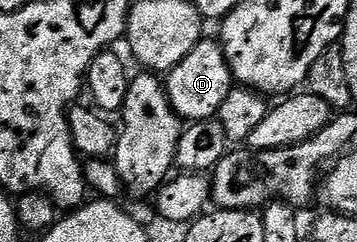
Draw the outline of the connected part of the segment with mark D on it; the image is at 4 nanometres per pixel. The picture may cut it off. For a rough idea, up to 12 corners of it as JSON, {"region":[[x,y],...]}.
{"region":[[204,38],[165,73],[174,113],[215,119],[236,81],[221,43]]}

